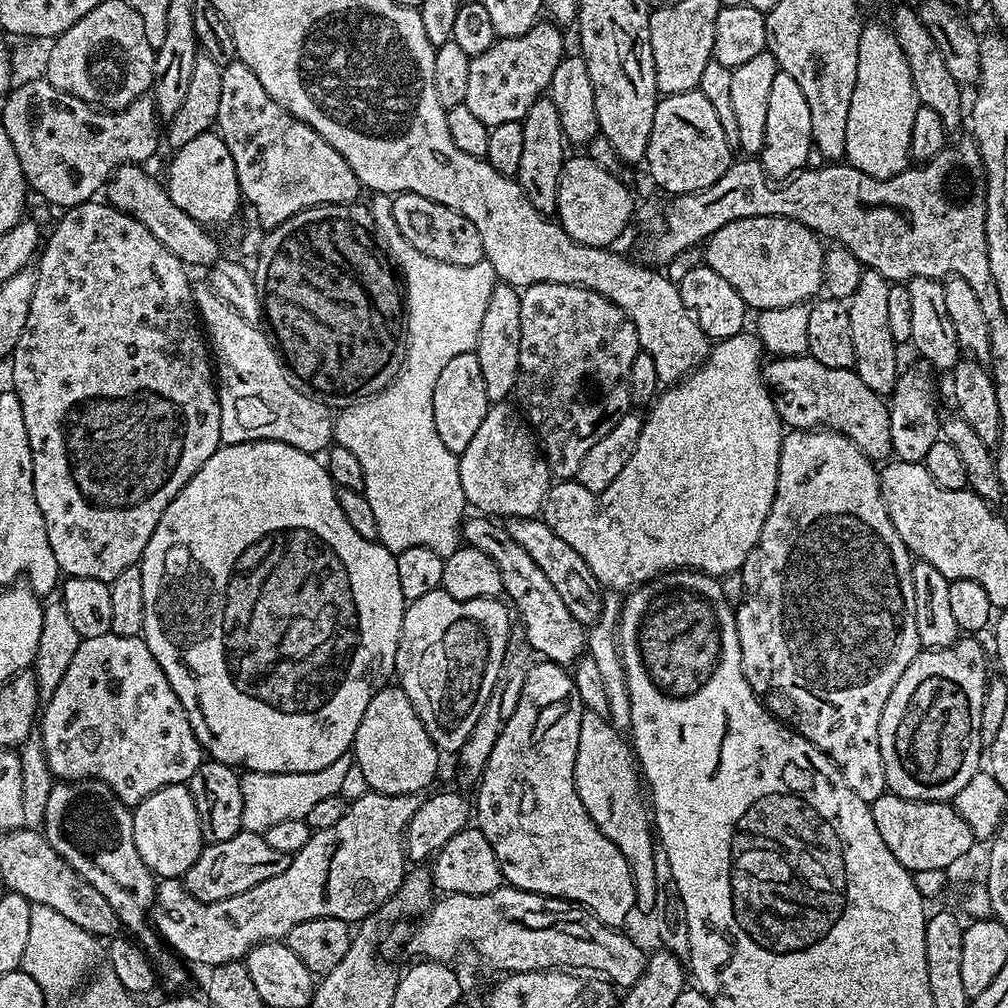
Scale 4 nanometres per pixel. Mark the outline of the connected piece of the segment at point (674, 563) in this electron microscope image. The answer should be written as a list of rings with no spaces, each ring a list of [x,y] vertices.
[[[745,330],[734,334],[730,338],[719,341],[709,351],[708,358],[705,360],[703,367],[697,369],[695,372],[692,372],[691,375],[685,377],[680,381],[679,384],[671,385],[667,390],[661,391],[657,395],[654,403],[651,405],[650,411],[652,414],[649,416],[648,421],[644,424],[644,429],[640,432],[640,437],[637,438],[636,444],[634,440],[634,447],[632,448],[632,453],[628,461],[622,466],[622,470],[617,476],[611,477],[608,483],[604,485],[603,488],[595,492],[591,487],[585,486],[585,488],[579,488],[579,483],[576,480],[562,480],[551,485],[549,490],[548,498],[545,501],[544,509],[542,511],[542,519],[544,523],[550,526],[550,530],[554,530],[554,534],[558,538],[562,538],[562,542],[567,542],[573,550],[578,550],[578,554],[582,554],[582,558],[586,562],[586,566],[590,566],[590,570],[594,574],[594,578],[598,578],[598,582],[608,590],[613,588],[616,592],[621,592],[621,594],[627,594],[640,587],[641,584],[648,583],[649,580],[656,579],[657,576],[661,575],[665,570],[691,570],[693,572],[704,572],[708,576],[714,576],[717,578],[725,578],[731,572],[739,573],[743,569],[746,558],[750,554],[750,550],[754,550],[754,546],[758,542],[758,538],[762,534],[762,526],[766,522],[766,518],[770,514],[770,508],[776,497],[776,487],[778,486],[778,474],[780,473],[780,447],[784,441],[786,435],[785,425],[780,419],[778,410],[776,409],[776,403],[772,400],[772,393],[769,392],[767,383],[764,378],[764,368],[762,367],[762,361],[765,359],[766,353],[764,350],[763,344],[760,342],[759,336],[756,335],[755,331]]]

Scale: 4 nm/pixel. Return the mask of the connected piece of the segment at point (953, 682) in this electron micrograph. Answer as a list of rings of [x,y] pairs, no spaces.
[[[961,638],[949,648],[921,650],[902,670],[880,723],[880,753],[891,795],[948,802],[981,771],[979,731],[990,674],[988,656],[976,640]]]

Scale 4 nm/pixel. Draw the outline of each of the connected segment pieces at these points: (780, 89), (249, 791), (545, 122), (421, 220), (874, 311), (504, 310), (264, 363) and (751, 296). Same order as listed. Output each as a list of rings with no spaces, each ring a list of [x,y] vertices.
[[[777,71],[774,87],[770,90],[770,110],[766,112],[764,148],[758,153],[760,165],[773,180],[783,182],[797,172],[805,171],[813,148],[810,105],[806,103],[806,94],[802,94],[802,86],[798,86],[790,74]]]
[[[345,754],[313,772],[249,772],[240,778],[242,786],[242,829],[245,832],[263,833],[278,822],[307,820],[310,809],[317,802],[331,796],[339,796],[342,782],[354,763],[351,755]]]
[[[543,96],[530,108],[522,123],[522,159],[516,178],[523,186],[527,197],[530,198],[531,205],[545,216],[550,216],[557,211],[561,172],[568,154],[558,108],[551,97]]]
[[[402,192],[395,197],[390,208],[390,215],[398,222],[398,230],[414,250],[422,250],[430,258],[438,262],[446,262],[454,266],[474,266],[484,259],[482,234],[458,210],[450,210],[450,206],[442,206],[430,198],[422,198],[422,194]]]
[[[871,270],[865,271],[862,282],[858,282],[857,292],[848,304],[850,310],[850,334],[854,334],[856,351],[855,372],[874,394],[885,398],[891,397],[900,378],[902,365],[896,357],[898,345],[890,334],[890,282],[882,274]]]
[[[497,283],[490,296],[486,315],[482,318],[482,330],[478,332],[478,342],[474,349],[478,363],[482,365],[482,382],[486,382],[486,394],[489,401],[504,402],[508,395],[516,392],[516,383],[520,381],[520,339],[522,338],[522,306],[520,292],[511,284]]]
[[[197,283],[192,297],[210,345],[218,381],[221,445],[273,440],[303,452],[323,453],[334,440],[333,409],[297,387],[273,341],[267,335],[264,337],[257,325],[246,322],[211,286]]]
[[[781,216],[738,218],[738,222],[726,222],[703,245],[703,263],[726,278],[749,309],[785,308],[811,301],[815,292],[824,288],[826,248],[820,243],[821,237],[797,220]]]

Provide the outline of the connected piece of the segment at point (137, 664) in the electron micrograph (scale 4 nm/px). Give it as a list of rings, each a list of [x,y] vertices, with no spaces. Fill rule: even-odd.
[[[112,631],[102,634],[98,638],[80,641],[69,669],[64,673],[52,696],[47,697],[46,705],[38,720],[38,739],[43,744],[49,770],[52,771],[52,775],[57,781],[101,780],[106,786],[110,786],[110,790],[114,790],[114,794],[123,804],[129,806],[140,804],[150,794],[171,784],[187,784],[191,780],[194,770],[198,770],[198,766],[202,763],[202,749],[190,726],[190,718],[186,714],[182,702],[178,702],[178,694],[174,694],[162,666],[158,666],[154,654],[150,654],[150,646],[146,646],[146,642],[140,636],[115,636]]]

